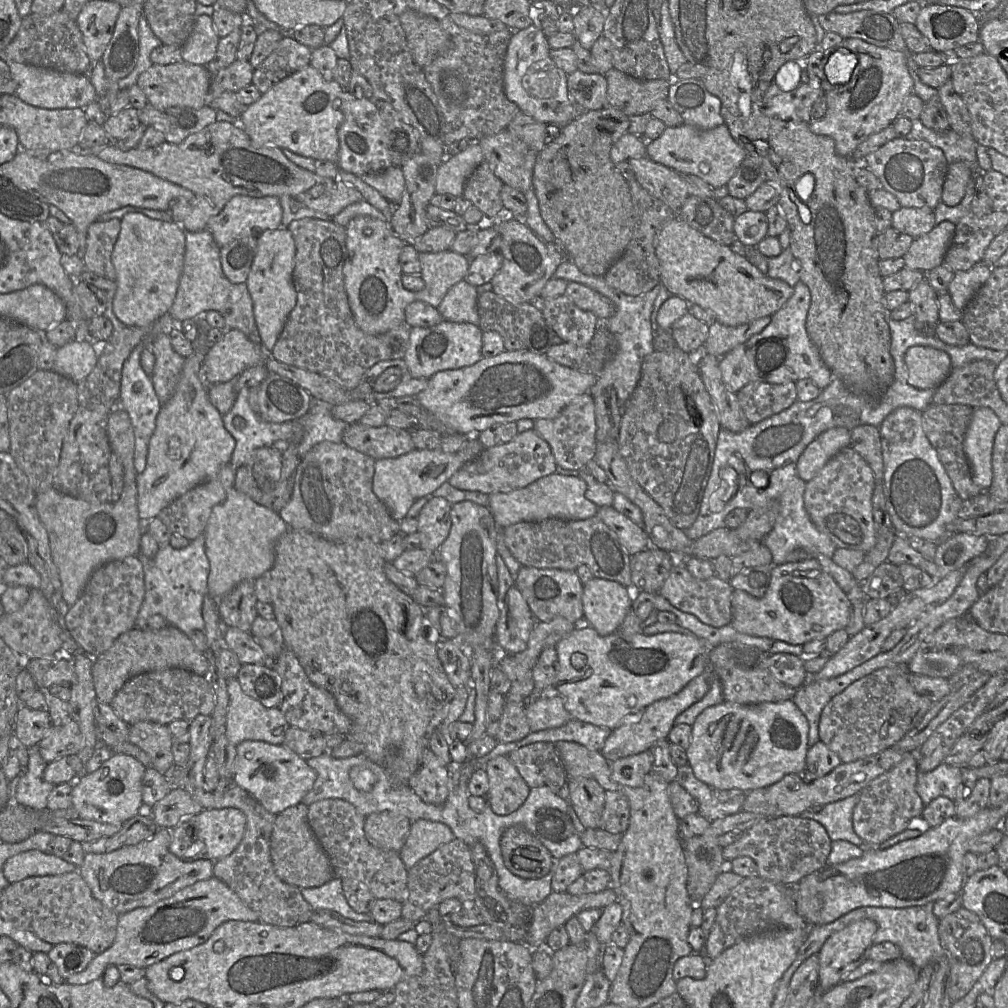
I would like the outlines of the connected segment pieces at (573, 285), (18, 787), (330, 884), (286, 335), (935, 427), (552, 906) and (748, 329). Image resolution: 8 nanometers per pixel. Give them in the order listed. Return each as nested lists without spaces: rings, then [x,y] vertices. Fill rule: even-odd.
[[[569,282],[565,289],[568,296],[579,308],[595,314],[600,320],[606,320],[615,312],[614,303],[599,292],[577,282]]]
[[[38,745],[27,749],[29,755],[28,768],[8,782],[9,795],[19,805],[45,811],[47,798],[55,785],[43,779],[47,763],[42,759]]]
[[[333,878],[319,887],[302,888],[301,893],[313,911],[329,910],[353,921],[375,923],[371,913],[361,914],[350,907],[343,892],[342,880],[339,878]]]
[[[304,218],[291,222],[287,229],[296,248],[293,284],[297,302],[271,356],[328,377],[347,390],[356,388],[365,372],[376,363],[404,359],[412,328],[408,324],[403,323],[382,334],[369,335],[355,323],[343,275],[347,258],[346,228],[332,221]]]
[[[932,404],[922,412],[924,433],[936,450],[953,487],[962,500],[975,497],[982,491],[972,479],[970,464],[964,452],[964,437],[972,419],[973,409],[970,406],[961,404]]]
[[[610,886],[600,892],[586,895],[572,895],[568,892],[552,892],[543,902],[542,909],[547,916],[549,932],[558,926],[566,924],[573,916],[581,911],[605,907],[617,902],[617,895]]]
[[[762,317],[738,326],[726,326],[718,321],[709,324],[709,332],[702,352],[721,358],[723,355],[760,333],[771,321]]]

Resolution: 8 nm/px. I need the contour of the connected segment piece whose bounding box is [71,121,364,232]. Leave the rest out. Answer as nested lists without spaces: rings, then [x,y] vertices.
[[[216,121],[200,132],[189,135],[180,143],[165,141],[156,147],[145,150],[133,148],[122,151],[112,142],[106,146],[97,146],[89,150],[83,150],[77,145],[71,151],[76,154],[94,155],[108,163],[141,169],[191,191],[193,193],[192,199],[178,198],[173,200],[168,209],[173,221],[181,225],[183,230],[189,232],[207,229],[209,219],[219,214],[227,202],[236,195],[256,198],[288,195],[301,201],[309,209],[322,212],[330,217],[337,215],[347,206],[364,200],[362,194],[356,188],[346,184],[339,177],[322,177],[315,172],[301,168],[291,162],[280,148],[255,147],[239,124],[234,125],[228,122]]]

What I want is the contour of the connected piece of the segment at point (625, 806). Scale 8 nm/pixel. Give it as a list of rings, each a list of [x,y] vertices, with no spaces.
[[[606,791],[606,801],[598,829],[623,834],[630,823],[630,805],[625,795],[618,791]]]

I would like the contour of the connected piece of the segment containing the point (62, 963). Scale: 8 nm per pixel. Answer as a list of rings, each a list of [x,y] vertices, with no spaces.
[[[75,943],[53,945],[47,954],[57,966],[64,982],[70,976],[82,972],[96,955],[90,949]]]

